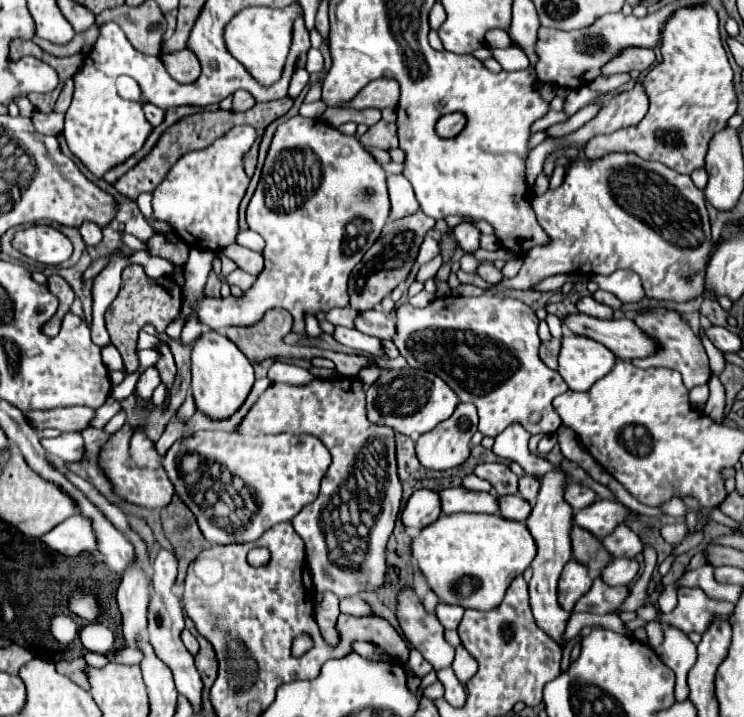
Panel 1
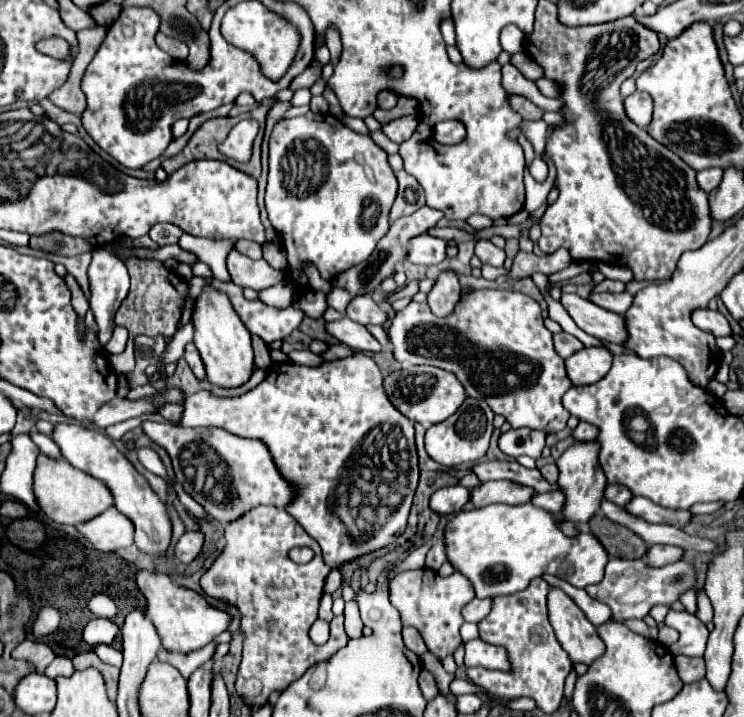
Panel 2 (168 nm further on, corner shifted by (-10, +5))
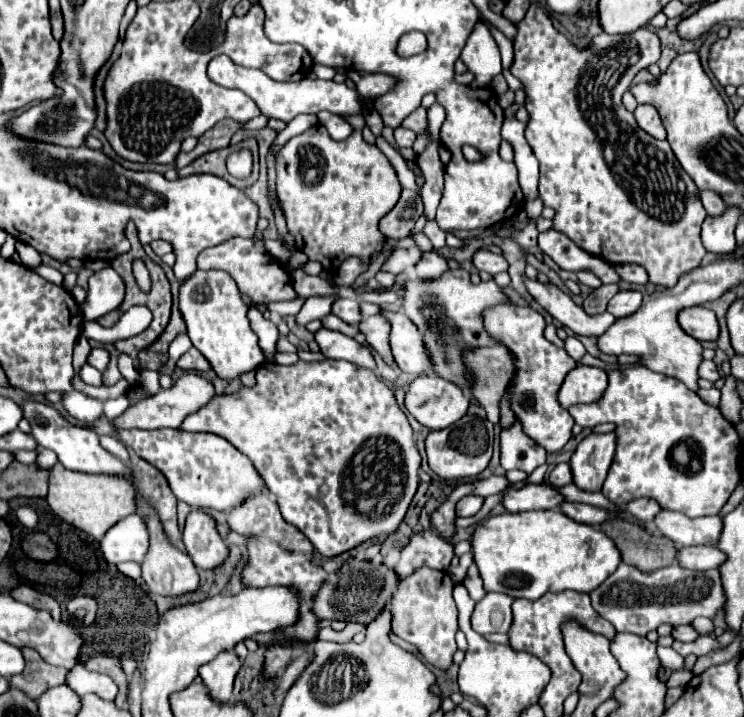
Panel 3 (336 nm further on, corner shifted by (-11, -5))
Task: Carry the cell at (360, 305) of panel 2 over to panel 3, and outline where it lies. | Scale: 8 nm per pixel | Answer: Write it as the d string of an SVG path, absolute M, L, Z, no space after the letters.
M340 298L332 306L332 314L336 314L340 320L344 320L350 326L360 326L362 322L362 312L360 304L354 298Z

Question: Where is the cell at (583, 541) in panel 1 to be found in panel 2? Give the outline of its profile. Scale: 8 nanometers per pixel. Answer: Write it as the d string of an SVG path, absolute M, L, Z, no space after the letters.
M595 514L589 520L591 532L601 540L609 556L617 558L643 558L647 552L647 544L629 528L611 522L605 516Z

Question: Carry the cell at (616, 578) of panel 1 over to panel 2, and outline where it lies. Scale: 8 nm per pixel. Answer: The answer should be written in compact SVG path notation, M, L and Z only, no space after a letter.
M653 544L653 546L649 546L645 560L647 560L651 566L665 566L665 564L671 564L671 562L681 560L683 554L685 554L685 550L679 548L679 546Z

